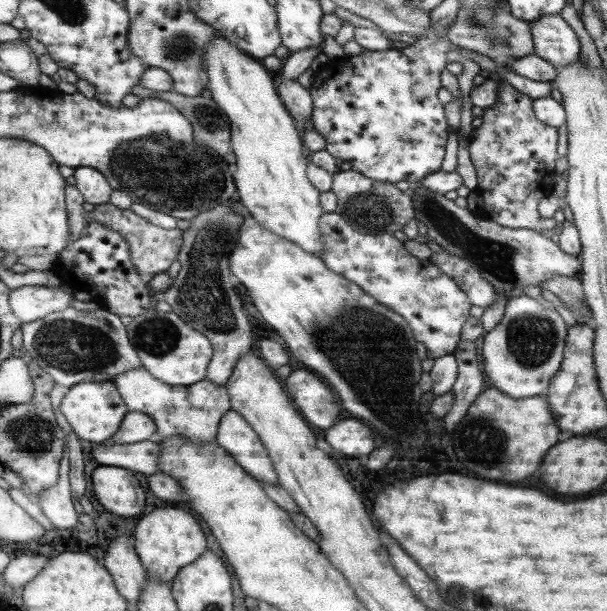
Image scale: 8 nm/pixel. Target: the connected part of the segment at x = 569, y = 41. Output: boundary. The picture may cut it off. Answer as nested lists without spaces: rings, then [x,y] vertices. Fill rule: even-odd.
[[[539,16],[529,21],[533,35],[533,52],[560,71],[580,56],[581,44],[573,28],[559,16]]]

